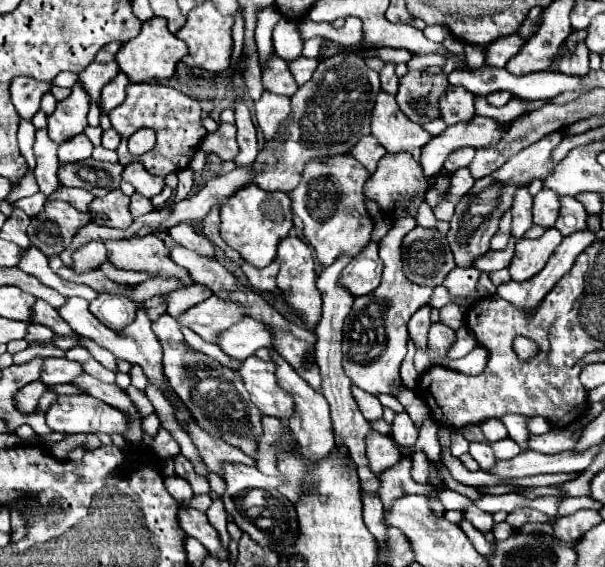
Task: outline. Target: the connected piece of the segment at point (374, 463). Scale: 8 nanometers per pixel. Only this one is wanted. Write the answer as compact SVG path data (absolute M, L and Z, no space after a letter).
M373 430L371 436L367 436L367 458L375 474L385 472L387 468L393 468L401 460L399 444L395 442L393 436L385 436Z

